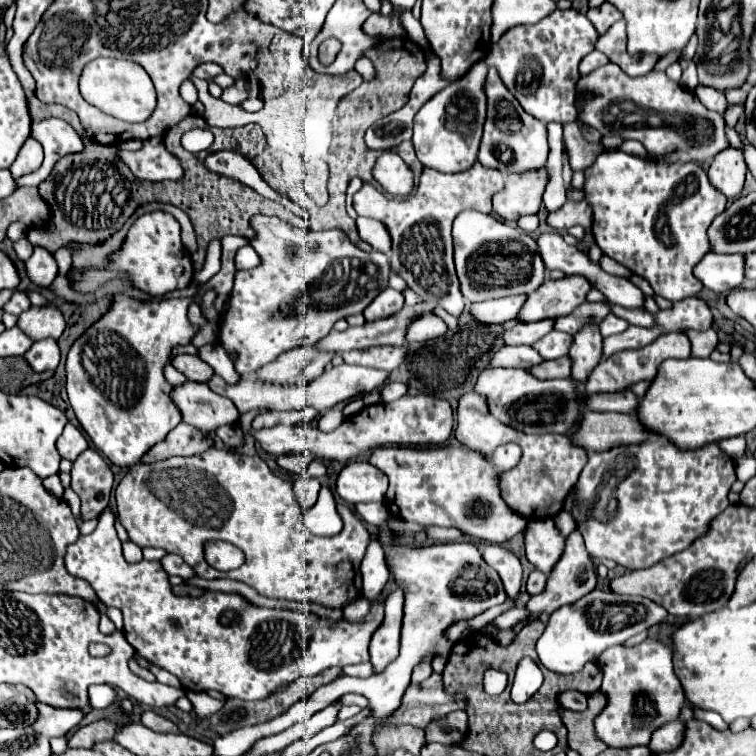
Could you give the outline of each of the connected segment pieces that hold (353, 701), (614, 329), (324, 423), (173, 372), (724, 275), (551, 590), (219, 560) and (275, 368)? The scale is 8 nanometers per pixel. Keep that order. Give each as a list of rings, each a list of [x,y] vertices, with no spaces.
[[[353,693],[341,695],[341,697],[339,697],[339,699],[335,699],[333,703],[337,703],[337,705],[359,705],[361,709],[365,709],[365,707],[367,707],[365,697],[361,697],[361,695],[353,695]]]
[[[609,313],[609,315],[601,321],[601,333],[603,333],[603,337],[605,337],[605,335],[621,333],[621,331],[625,331],[627,327],[629,327],[629,323],[623,321],[623,319],[619,319],[619,317],[615,317],[613,313]]]
[[[333,407],[333,409],[329,409],[325,415],[319,417],[317,425],[319,425],[321,431],[333,431],[343,419],[345,419],[345,415],[341,413],[341,409],[339,409],[339,407]]]
[[[165,365],[165,369],[163,369],[163,373],[165,373],[165,379],[171,383],[171,385],[181,385],[181,383],[185,383],[185,375],[183,373],[179,373],[173,365]]]
[[[707,253],[693,267],[693,275],[713,293],[729,293],[743,283],[743,255]]]
[[[571,533],[571,537],[567,539],[565,543],[565,553],[561,557],[561,561],[555,565],[553,573],[549,575],[547,579],[547,587],[545,587],[545,593],[537,595],[537,597],[530,597],[525,605],[525,609],[529,611],[528,618],[517,621],[511,629],[513,633],[517,635],[523,627],[529,625],[534,621],[541,613],[553,613],[555,609],[559,609],[561,605],[571,605],[575,601],[579,601],[581,597],[585,597],[587,593],[591,593],[597,585],[597,573],[595,573],[595,563],[591,561],[591,557],[585,553],[585,543],[583,543],[583,537],[581,533]]]
[[[209,541],[209,565],[219,571],[231,571],[245,563],[245,553],[227,541]]]
[[[297,347],[273,361],[271,365],[265,365],[257,371],[257,377],[261,381],[273,381],[273,383],[301,383],[311,381],[313,377],[319,377],[325,367],[331,363],[333,353],[317,347]]]

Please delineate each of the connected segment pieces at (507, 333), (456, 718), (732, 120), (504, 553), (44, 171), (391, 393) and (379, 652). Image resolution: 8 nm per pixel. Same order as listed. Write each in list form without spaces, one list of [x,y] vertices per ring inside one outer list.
[[[537,321],[537,323],[517,323],[509,329],[505,329],[499,339],[503,339],[503,345],[533,345],[537,339],[541,339],[545,333],[553,329],[553,321]]]
[[[453,711],[451,715],[433,719],[425,729],[425,738],[427,743],[455,745],[463,741],[465,733],[467,733],[467,713]]]
[[[730,104],[729,108],[723,115],[723,118],[726,122],[726,124],[732,128],[735,128],[736,123],[737,123],[740,115],[743,113],[743,111],[744,111],[743,106]]]
[[[487,545],[483,557],[499,573],[507,597],[515,599],[521,591],[521,563],[519,563],[519,559],[511,551],[497,547],[497,545]]]
[[[45,119],[41,123],[33,123],[31,137],[43,145],[45,161],[37,171],[15,179],[17,187],[39,185],[41,181],[47,179],[47,175],[51,173],[51,169],[59,157],[69,155],[69,153],[77,153],[83,149],[83,143],[81,143],[77,131],[69,123],[65,123],[63,119]]]
[[[385,383],[379,391],[381,401],[395,401],[397,397],[401,397],[405,393],[407,393],[407,387],[403,383]]]
[[[393,589],[385,599],[385,617],[371,637],[369,653],[377,673],[383,671],[399,655],[399,631],[403,618],[401,601],[403,601],[403,593],[399,589]]]

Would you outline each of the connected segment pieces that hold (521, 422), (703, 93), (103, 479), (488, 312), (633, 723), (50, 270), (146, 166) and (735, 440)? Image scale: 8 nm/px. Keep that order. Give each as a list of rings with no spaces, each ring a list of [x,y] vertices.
[[[485,369],[481,371],[475,387],[475,393],[483,395],[489,403],[489,413],[501,423],[523,431],[523,433],[561,433],[569,435],[577,421],[581,419],[581,397],[571,379],[553,379],[539,381],[525,369]]]
[[[697,85],[695,87],[695,95],[699,97],[699,101],[711,109],[711,111],[717,111],[717,113],[723,113],[727,109],[727,99],[725,95],[719,91],[719,89],[713,89],[713,87],[707,87],[707,85]]]
[[[85,449],[71,469],[71,489],[81,499],[83,519],[99,517],[109,505],[109,493],[113,487],[113,473],[105,459],[95,449]]]
[[[525,295],[505,297],[505,299],[489,299],[481,303],[469,305],[469,315],[483,325],[501,325],[505,321],[515,319],[517,309],[525,303]]]
[[[647,639],[635,647],[609,647],[599,657],[599,667],[603,671],[601,691],[607,697],[605,709],[593,719],[599,741],[617,749],[649,745],[655,729],[679,717],[685,695],[673,673],[669,645]]]
[[[35,247],[33,255],[25,261],[25,269],[27,269],[29,281],[39,289],[49,287],[57,277],[57,263],[53,255],[41,247]]]
[[[153,137],[143,141],[143,147],[137,151],[119,151],[121,161],[129,165],[135,177],[147,179],[147,181],[165,181],[165,179],[179,179],[183,175],[183,169],[173,157],[161,137]]]
[[[731,437],[719,443],[719,447],[731,457],[731,459],[741,459],[745,455],[745,437]]]

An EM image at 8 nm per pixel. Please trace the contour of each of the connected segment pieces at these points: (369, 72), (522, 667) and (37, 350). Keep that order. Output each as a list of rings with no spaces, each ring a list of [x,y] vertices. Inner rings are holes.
[[[361,57],[355,65],[357,73],[363,77],[363,81],[371,81],[375,77],[375,71],[373,71],[373,63],[367,59],[367,57]]]
[[[523,657],[517,665],[517,673],[515,673],[515,679],[513,679],[511,699],[515,703],[529,701],[537,693],[537,689],[541,687],[543,680],[543,673],[537,667],[537,663],[531,657]]]
[[[53,339],[37,341],[25,353],[25,359],[31,365],[31,369],[37,371],[37,373],[41,373],[41,371],[53,371],[59,365],[59,347],[57,347],[57,341],[53,341]]]

